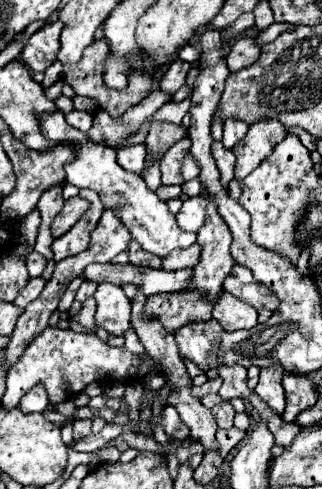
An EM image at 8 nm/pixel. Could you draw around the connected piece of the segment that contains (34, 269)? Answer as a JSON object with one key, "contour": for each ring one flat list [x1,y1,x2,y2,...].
{"contour":[[32,250,28,256,26,256,26,262,28,262,28,272,30,276,42,276,44,268,46,268,46,258,42,254,38,254,36,250]]}

